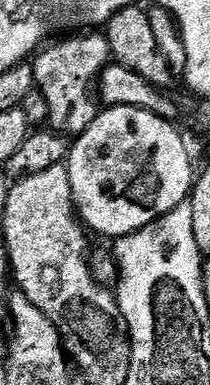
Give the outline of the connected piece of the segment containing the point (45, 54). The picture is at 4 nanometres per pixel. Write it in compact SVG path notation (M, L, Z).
M98 30L55 39L33 57L35 85L48 102L49 127L59 136L77 138L88 130L88 126L92 126L100 111L100 104L96 99L98 77L111 60L105 35Z

